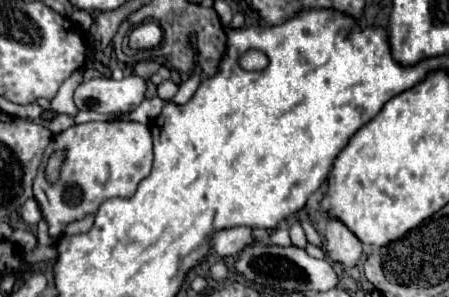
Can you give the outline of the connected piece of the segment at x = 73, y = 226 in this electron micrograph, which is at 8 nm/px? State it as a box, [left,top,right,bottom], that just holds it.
[65,214,93,234]

